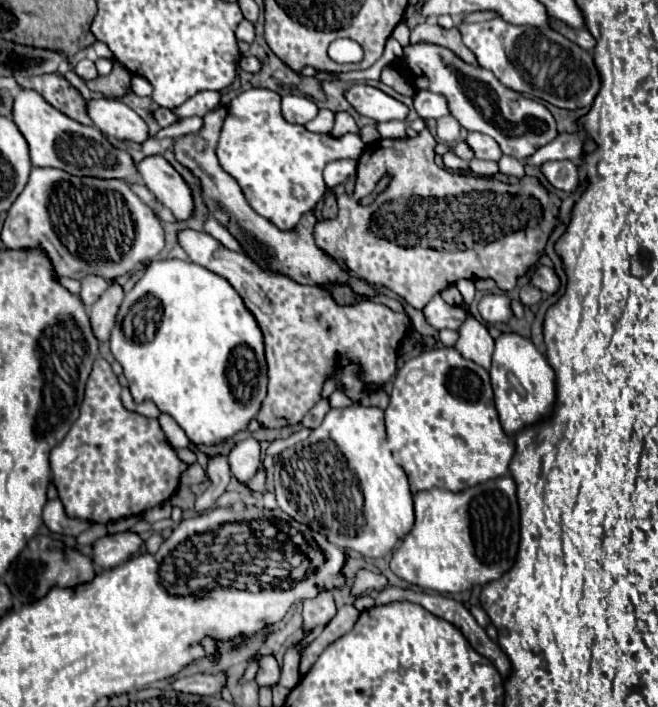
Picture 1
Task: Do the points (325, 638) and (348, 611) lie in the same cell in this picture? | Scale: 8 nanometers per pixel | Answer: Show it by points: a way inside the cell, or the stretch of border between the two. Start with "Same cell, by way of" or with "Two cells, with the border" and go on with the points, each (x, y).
Same cell, by way of (334, 627)

